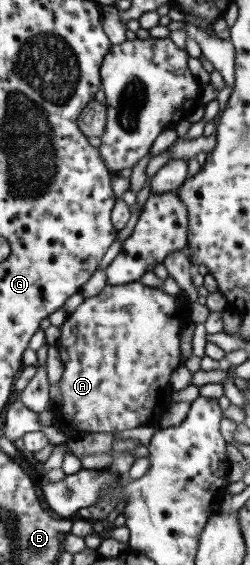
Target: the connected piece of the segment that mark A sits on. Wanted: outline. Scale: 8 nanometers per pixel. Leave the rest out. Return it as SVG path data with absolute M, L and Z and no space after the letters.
M138 281L121 285L106 285L101 292L96 296L83 300L82 304L79 304L75 308L74 312L67 314L65 321L59 327L60 335L58 336L57 343L55 344L58 350L60 361L63 366L63 374L58 382L59 392L61 394L61 400L59 402L58 410L63 420L69 424L69 428L73 430L72 438L79 436L77 433L82 432L121 432L122 430L129 430L130 428L137 428L143 425L151 425L151 420L155 420L155 416L162 416L165 410L172 403L169 400L169 396L172 394L171 386L169 383L169 375L175 371L175 369L183 364L182 358L179 354L179 333L180 328L183 326L189 326L192 323L190 320L190 314L188 309L181 305L178 305L178 301L182 300L182 294L179 298L169 296L165 294L162 289L155 287L143 286Z

